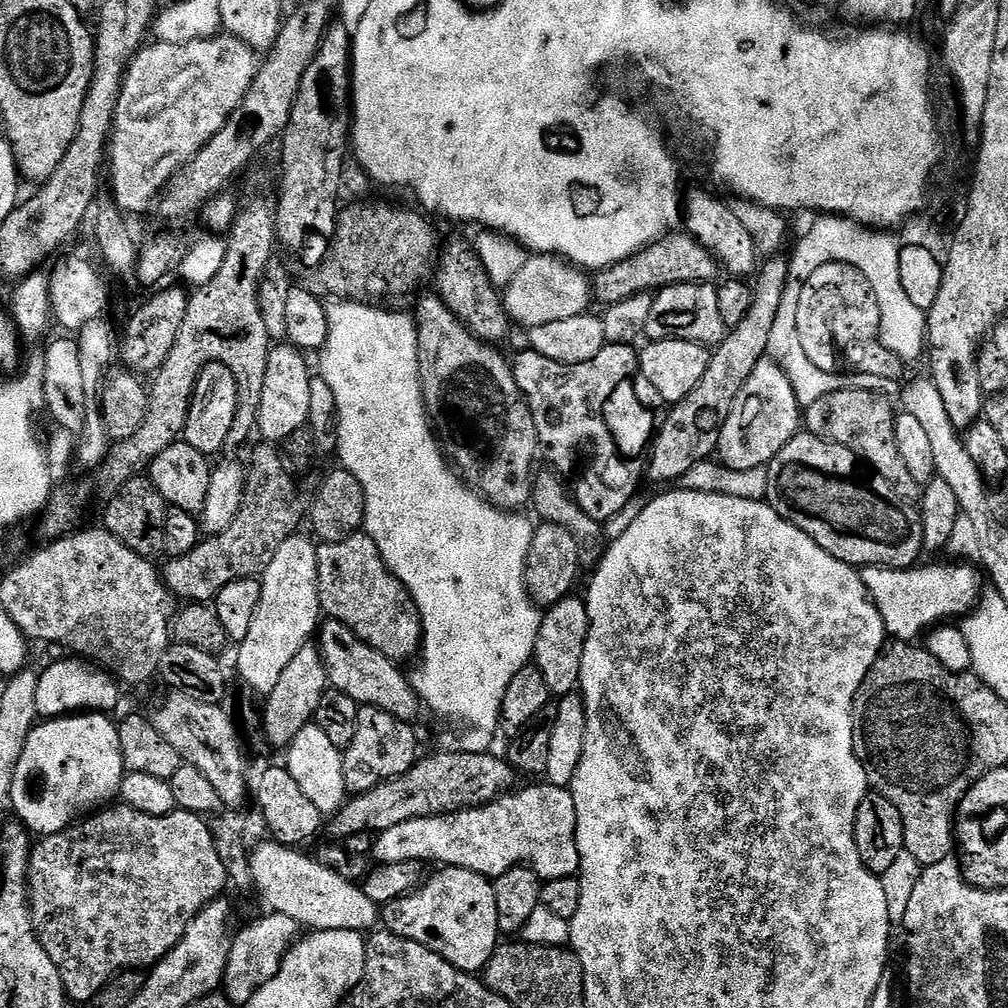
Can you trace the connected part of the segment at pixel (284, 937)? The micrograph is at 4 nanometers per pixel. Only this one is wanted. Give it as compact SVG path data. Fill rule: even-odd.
M277 912L263 915L253 924L246 925L241 932L239 929L232 938L232 949L226 962L222 992L233 1006L247 1005L249 998L262 985L276 977L284 961L284 955L298 939L298 925L294 918L286 918Z

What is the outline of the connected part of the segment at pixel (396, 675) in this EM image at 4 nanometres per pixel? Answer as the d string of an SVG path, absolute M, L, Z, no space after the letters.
M327 619L318 632L318 647L327 666L329 685L335 691L354 698L356 705L386 710L386 714L394 714L394 718L405 722L415 721L415 716L422 712L411 679L400 673L401 665L362 642L362 638L355 636L345 624Z

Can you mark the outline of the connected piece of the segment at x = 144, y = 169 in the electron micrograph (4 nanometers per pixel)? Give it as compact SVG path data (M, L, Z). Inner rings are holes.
M217 34L210 40L195 40L185 44L161 44L152 42L136 53L112 119L110 135L110 164L112 160L112 189L110 195L120 211L125 214L144 212L153 207L160 192L168 185L168 179L194 156L234 114L234 110L246 98L256 77L257 53L241 42L240 37Z

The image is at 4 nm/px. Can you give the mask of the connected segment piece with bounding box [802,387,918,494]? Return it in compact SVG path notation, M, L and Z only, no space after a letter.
M843 388L837 392L827 392L822 398L810 402L803 409L802 424L814 436L821 436L835 444L846 446L853 456L860 457L867 467L886 478L901 493L915 493L918 485L910 478L910 470L906 470L906 462L902 462L902 454L896 449L894 438L894 422L897 413L892 412L892 404L880 393L871 388Z

